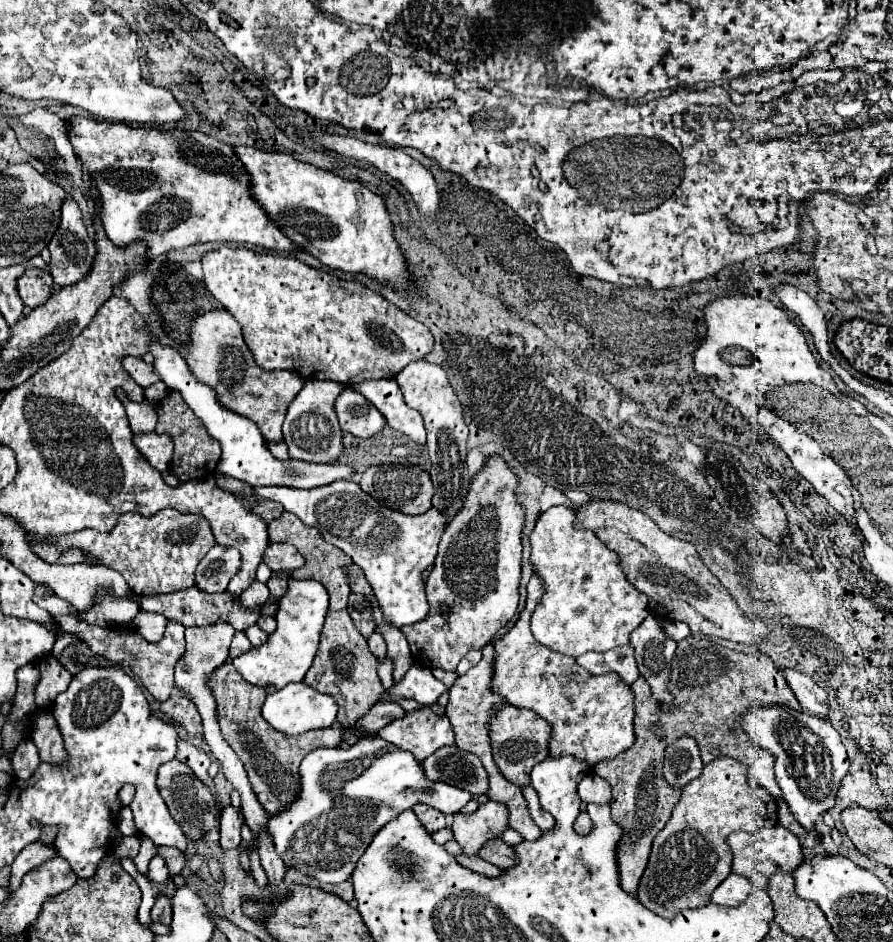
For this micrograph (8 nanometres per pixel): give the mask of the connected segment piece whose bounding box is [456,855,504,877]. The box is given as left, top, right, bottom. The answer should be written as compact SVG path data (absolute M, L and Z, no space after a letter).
M460 855L456 857L456 861L460 865L464 865L466 869L474 871L474 873L480 873L480 875L486 875L486 877L500 877L504 871L500 867L494 867L492 863L486 863L484 859L480 857L468 857L468 855Z

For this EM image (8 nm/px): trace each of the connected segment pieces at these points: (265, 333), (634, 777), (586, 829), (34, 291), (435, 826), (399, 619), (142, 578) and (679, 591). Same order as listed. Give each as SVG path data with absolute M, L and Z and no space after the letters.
M220 247L202 257L204 283L214 299L236 317L244 341L262 369L288 369L302 379L338 381L354 385L366 379L396 377L406 365L424 359L434 347L426 325L408 317L396 305L358 281L344 281L326 271L304 265L294 257L256 253L248 247Z
M688 635L686 639L678 641L670 671L670 709L662 709L658 703L654 703L646 679L636 679L630 687L636 695L636 743L622 755L598 763L594 771L612 785L612 819L622 827L622 839L616 847L620 885L628 895L636 897L640 877L650 857L652 841L668 823L672 809L680 799L680 791L672 789L662 777L664 749L670 745L670 741L684 735L692 737L698 743L704 763L728 755L744 765L750 765L756 759L758 749L764 748L750 743L750 737L746 731L742 731L740 717L750 713L756 705L784 705L796 711L802 709L794 699L782 671L772 663L770 657L762 653L738 653L712 643L702 635Z
M580 811L578 819L576 819L576 823L574 823L574 831L576 831L578 835L590 835L592 827L594 827L594 825L590 823L590 817L588 817L588 813L586 813L586 811Z
M28 269L20 279L18 279L18 293L30 309L40 307L50 299L50 293L54 293L54 283L50 279L50 273L46 269Z
M416 805L416 807L414 807L414 813L416 813L416 817L420 819L420 823L422 823L430 833L436 833L436 831L440 831L440 829L446 827L444 815L442 815L440 811L428 807L428 805Z
M338 479L314 489L258 487L256 493L282 503L288 513L294 513L302 523L316 527L328 543L350 555L352 561L362 567L372 585L384 617L394 625L404 627L426 619L428 601L422 575L430 565L434 565L438 541L448 523L438 509L432 507L422 515L402 515L402 511L378 505L376 499L364 493L356 481L348 479Z
M162 509L156 515L144 517L138 513L124 513L122 517L118 517L118 523L112 531L108 533L100 533L94 529L82 529L70 535L60 535L58 539L34 539L34 535L30 537L32 543L48 543L58 547L60 551L68 551L68 549L80 549L84 555L96 557L96 561L100 565L106 565L110 569L116 569L122 573L122 577L126 579L126 583L130 585L130 589L136 595L158 595L158 593L174 593L174 591L182 591L188 587L194 587L194 571L200 563L200 559L214 547L212 543L212 531L210 525L206 523L206 519L202 519L200 515L188 515L188 513L180 513L176 509Z
M592 501L576 511L578 527L594 531L608 549L618 553L628 581L648 595L652 615L668 621L684 621L692 633L714 635L746 645L756 643L756 639L768 633L762 619L752 621L738 603L734 603L734 597L726 593L726 587L722 587L716 575L702 563L694 545L664 533L646 513L614 501Z

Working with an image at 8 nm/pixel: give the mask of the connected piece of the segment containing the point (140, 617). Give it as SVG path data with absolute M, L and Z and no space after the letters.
M140 611L134 621L132 621L138 629L138 633L148 639L148 641L160 641L162 635L164 635L164 625L166 625L166 619L164 615L154 615L154 613L144 613Z

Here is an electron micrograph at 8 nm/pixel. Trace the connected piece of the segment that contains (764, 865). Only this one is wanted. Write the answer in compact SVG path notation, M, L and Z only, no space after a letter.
M782 825L764 827L764 829L758 829L756 833L736 831L728 837L728 845L734 853L732 871L748 877L758 889L766 889L766 883L770 883L770 875L794 873L794 867L798 867L798 863L802 863L802 859L804 859L802 845L800 845L798 837Z

